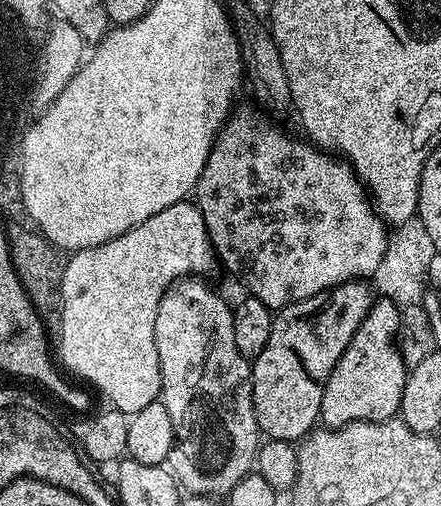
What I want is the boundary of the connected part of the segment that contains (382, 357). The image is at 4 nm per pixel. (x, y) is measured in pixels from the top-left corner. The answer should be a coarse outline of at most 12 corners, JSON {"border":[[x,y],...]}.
{"border":[[380,296],[324,385],[320,422],[399,415],[401,307]]}

